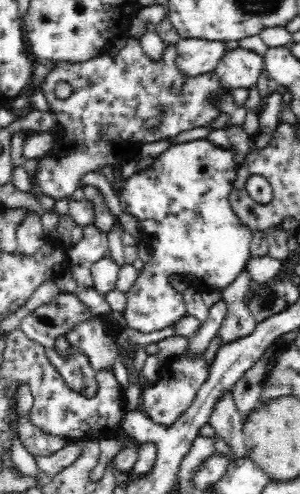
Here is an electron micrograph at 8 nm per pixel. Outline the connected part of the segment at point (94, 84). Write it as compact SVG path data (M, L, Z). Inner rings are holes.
M130 37L125 44L125 47L116 53L114 56L109 55L101 55L90 59L89 61L83 63L69 63L69 62L56 62L55 66L52 70L49 70L49 73L46 75L42 92L46 95L46 101L48 107L53 110L52 113L56 116L58 126L61 128L60 135L58 136L58 144L61 144L61 157L59 157L59 153L55 154L55 149L53 149L53 153L51 155L47 155L47 157L40 158L40 164L38 172L36 173L37 183L36 186L32 187L32 191L34 191L34 196L37 194L46 194L53 198L55 201L61 200L62 198L71 198L76 188L81 185L80 180L82 176L87 174L88 172L95 172L95 169L99 169L101 165L109 165L114 167L117 170L117 175L115 177L115 181L117 181L117 185L111 188L114 191L114 194L119 197L124 188L124 182L127 180L126 177L123 177L119 173L120 166L127 163L127 161L131 161L137 157L137 153L139 153L139 149L141 149L142 145L146 143L156 142L161 139L166 139L167 137L171 137L171 135L177 135L177 133L181 133L182 131L187 131L190 129L195 129L196 127L205 127L208 126L209 123L212 123L215 119L220 117L220 113L216 111L216 109L211 106L211 97L219 91L219 89L224 89L223 84L219 82L219 78L215 72L209 72L197 77L185 78L183 74L179 74L179 70L177 70L177 66L175 66L175 47L176 45L166 46L162 55L162 62L159 64L155 64L153 60L149 60L145 55L145 52L142 50L142 45L140 44L140 40L136 38ZM59 82L67 82L70 87L70 95L61 98L56 93L56 87Z

